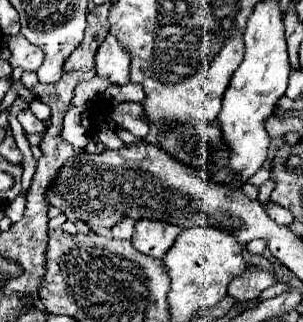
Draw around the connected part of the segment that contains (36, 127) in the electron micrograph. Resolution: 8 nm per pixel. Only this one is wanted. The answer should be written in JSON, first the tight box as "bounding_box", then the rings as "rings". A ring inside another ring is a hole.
{"bounding_box":[17,109,47,133],"rings":[[[29,109],[21,111],[21,113],[17,115],[17,119],[19,119],[19,123],[23,125],[25,133],[43,133],[43,131],[47,129],[45,121],[39,121],[39,119],[29,111]]]}

